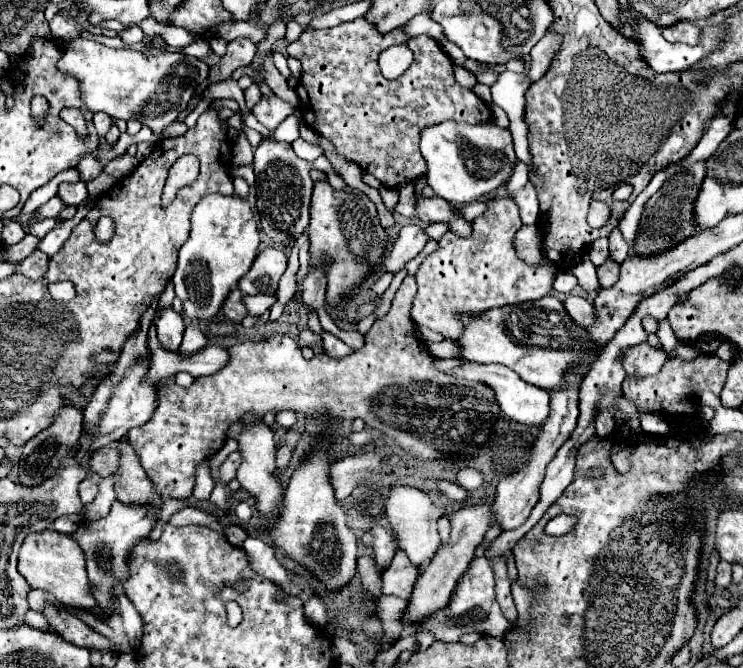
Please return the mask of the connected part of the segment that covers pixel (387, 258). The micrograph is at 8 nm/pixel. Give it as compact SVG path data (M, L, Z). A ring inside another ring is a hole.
M411 224L401 228L399 238L383 256L379 272L393 272L393 274L399 272L411 258L415 258L423 250L425 244L427 244L427 236L421 226Z

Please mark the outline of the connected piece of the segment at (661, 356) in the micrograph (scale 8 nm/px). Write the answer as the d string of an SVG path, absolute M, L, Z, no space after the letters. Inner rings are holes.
M643 342L643 344L637 344L635 350L627 350L627 358L623 358L623 368L627 374L651 376L659 372L665 360L667 360L665 352L655 350L647 342Z

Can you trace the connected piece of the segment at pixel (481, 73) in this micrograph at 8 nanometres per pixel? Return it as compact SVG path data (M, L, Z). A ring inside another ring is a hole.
M469 58L463 62L463 68L469 70L469 72L477 78L477 82L487 84L487 86L491 86L493 80L497 78L497 72L495 72L495 70L491 70L491 68L483 68L483 66L479 66L477 62L473 62L473 60L469 60Z

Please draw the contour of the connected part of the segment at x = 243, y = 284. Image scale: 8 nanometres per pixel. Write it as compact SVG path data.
M265 248L263 252L257 254L251 270L239 280L237 288L243 294L275 294L277 292L277 282L281 274L287 268L287 256L283 250L277 248Z

